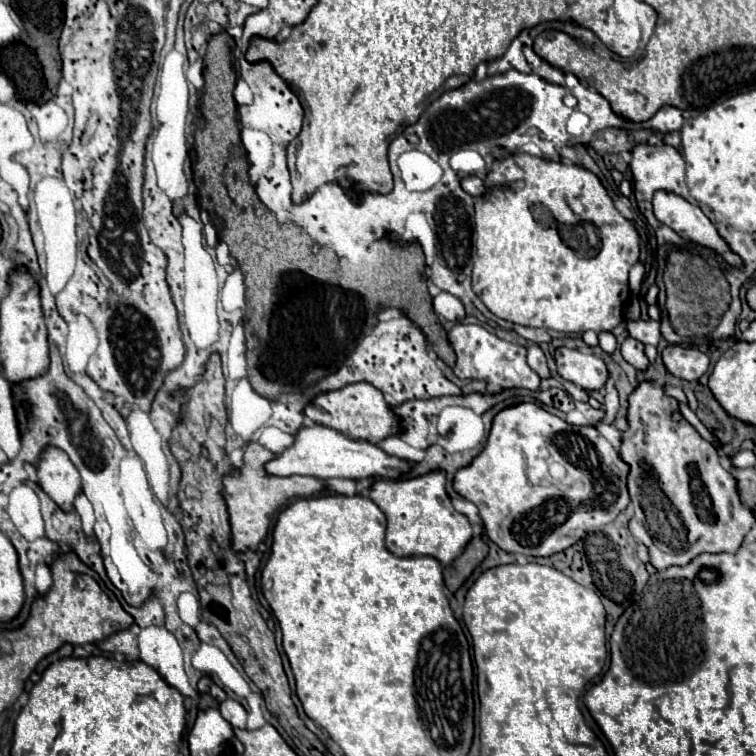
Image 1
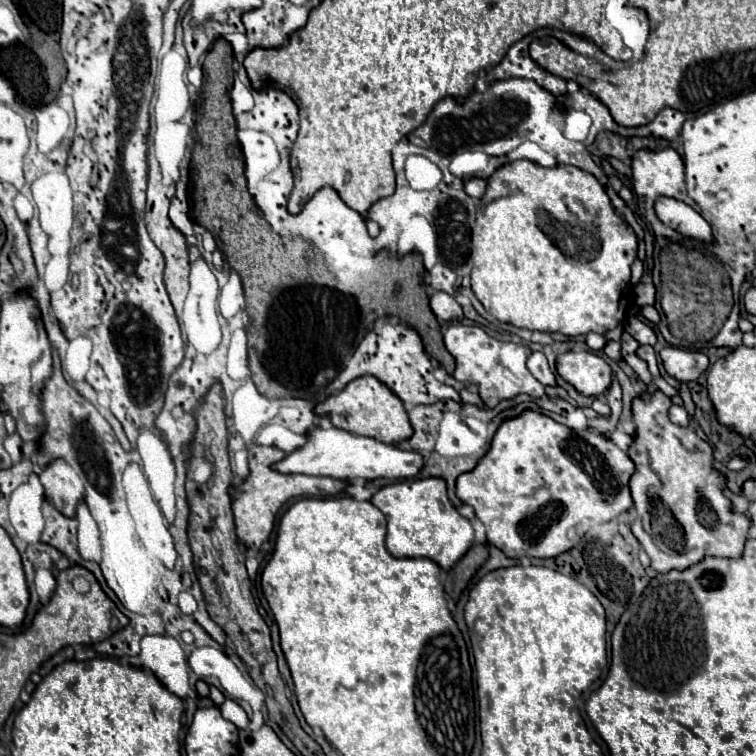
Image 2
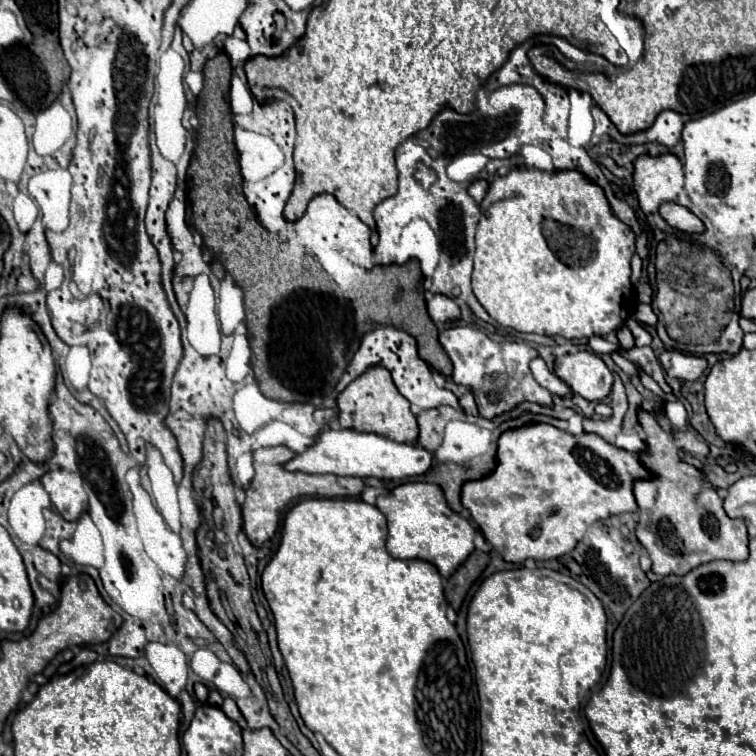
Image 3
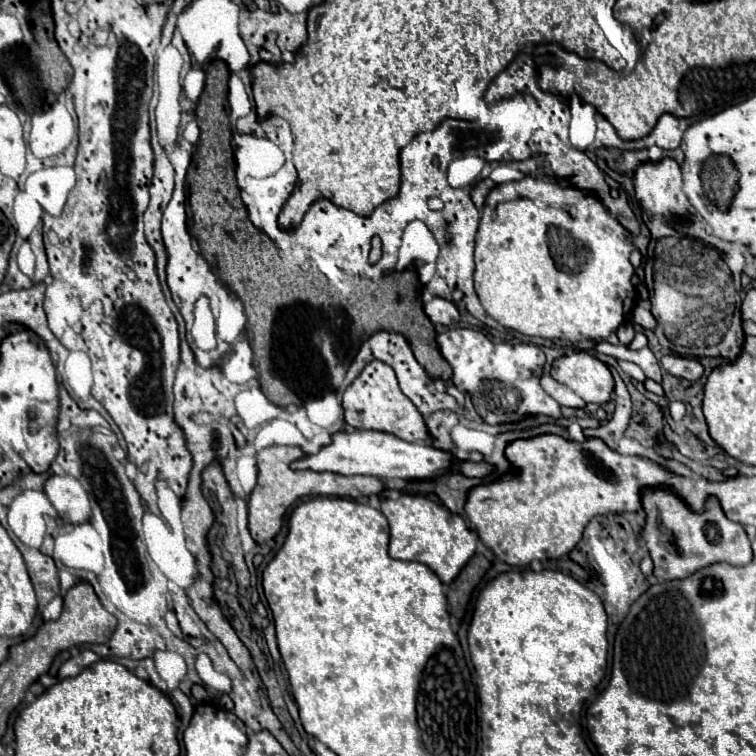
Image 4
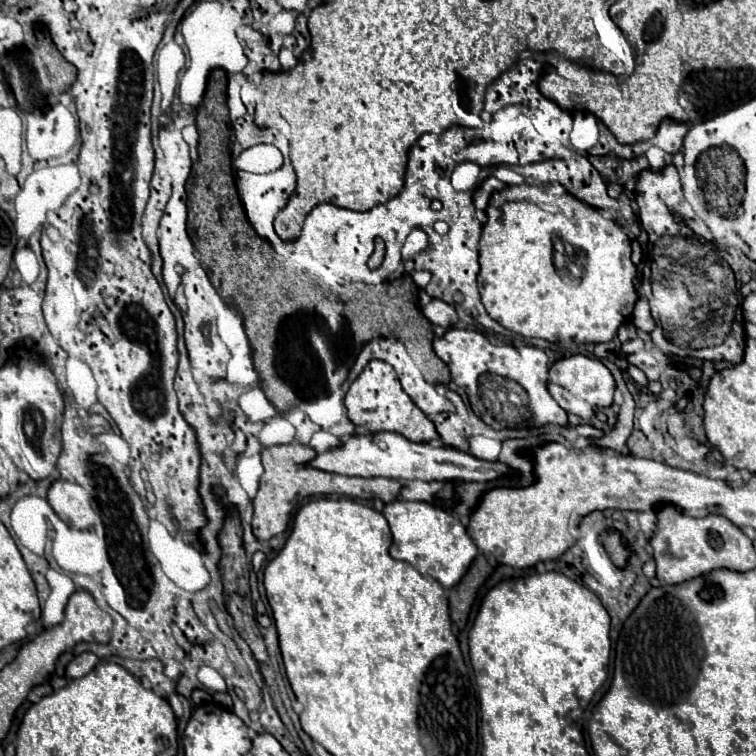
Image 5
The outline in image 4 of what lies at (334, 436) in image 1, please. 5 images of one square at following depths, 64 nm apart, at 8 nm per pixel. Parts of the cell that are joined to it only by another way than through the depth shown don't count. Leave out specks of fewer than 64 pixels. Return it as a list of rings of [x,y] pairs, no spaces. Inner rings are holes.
[[[340,430],[330,436],[330,444],[322,446],[318,454],[308,454],[290,464],[292,470],[314,470],[314,472],[334,472],[342,476],[376,476],[376,478],[402,478],[402,480],[422,480],[450,470],[452,460],[444,450],[432,448],[428,444],[404,442],[386,432],[374,430]]]

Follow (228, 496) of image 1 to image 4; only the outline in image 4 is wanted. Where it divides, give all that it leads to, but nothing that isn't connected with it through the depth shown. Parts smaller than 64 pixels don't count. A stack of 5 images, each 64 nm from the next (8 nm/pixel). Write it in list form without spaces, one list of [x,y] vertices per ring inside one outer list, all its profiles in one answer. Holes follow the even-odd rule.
[[[270,446],[256,454],[258,460],[258,482],[248,498],[248,530],[256,544],[264,544],[274,538],[282,528],[282,516],[302,496],[340,496],[340,498],[364,498],[378,494],[384,486],[372,476],[340,476],[332,472],[310,472],[290,470],[290,462],[302,458],[304,452],[298,446]]]

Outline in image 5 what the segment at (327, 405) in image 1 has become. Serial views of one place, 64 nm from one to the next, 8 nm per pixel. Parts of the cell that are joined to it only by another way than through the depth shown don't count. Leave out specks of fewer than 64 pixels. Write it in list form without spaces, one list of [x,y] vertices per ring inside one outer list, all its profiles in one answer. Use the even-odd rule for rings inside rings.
[[[382,360],[368,362],[368,366],[360,372],[360,376],[348,388],[344,406],[348,410],[348,420],[356,428],[366,426],[368,432],[388,430],[388,432],[396,432],[396,434],[400,434],[408,440],[416,440],[416,442],[428,442],[428,440],[438,438],[434,424],[426,418],[424,412],[420,412],[420,408],[416,408],[416,404],[410,400],[410,396],[402,390],[394,368]]]

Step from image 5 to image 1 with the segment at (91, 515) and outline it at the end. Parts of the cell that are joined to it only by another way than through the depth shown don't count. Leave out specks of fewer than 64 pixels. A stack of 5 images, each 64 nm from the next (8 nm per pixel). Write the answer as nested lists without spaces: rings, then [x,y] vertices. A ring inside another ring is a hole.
[[[48,446],[40,454],[38,484],[64,512],[72,510],[74,496],[82,490],[76,466],[68,460],[68,454],[56,446]]]

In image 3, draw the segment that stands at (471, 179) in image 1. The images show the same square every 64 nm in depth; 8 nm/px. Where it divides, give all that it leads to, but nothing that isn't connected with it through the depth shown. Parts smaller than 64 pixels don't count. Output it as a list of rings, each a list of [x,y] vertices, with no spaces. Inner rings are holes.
[[[474,180],[470,186],[468,186],[468,194],[476,200],[476,202],[482,202],[484,194],[486,194],[486,188],[488,188],[488,180]]]

